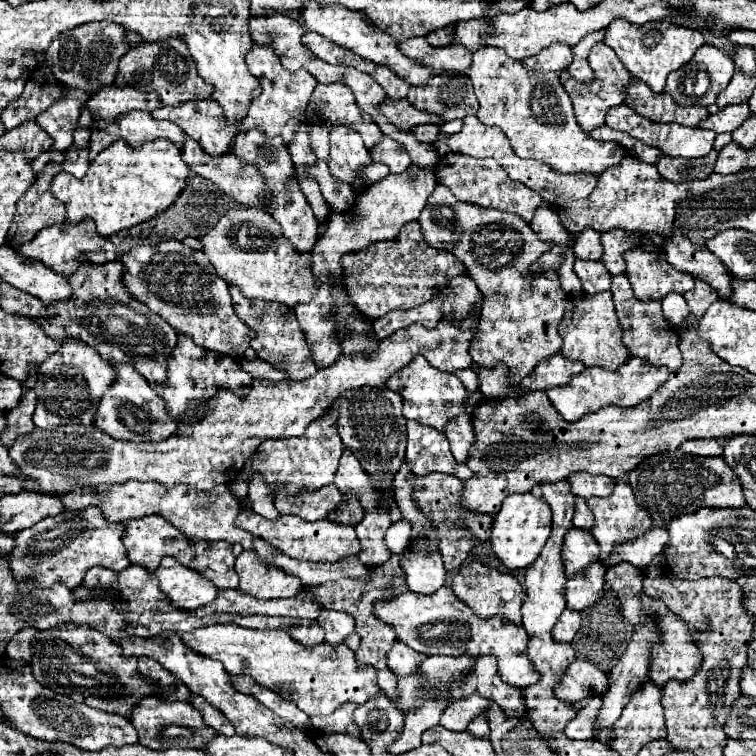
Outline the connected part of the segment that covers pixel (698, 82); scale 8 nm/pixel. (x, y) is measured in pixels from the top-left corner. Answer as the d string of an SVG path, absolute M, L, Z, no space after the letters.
M703 45L703 47L697 49L697 53L693 55L693 59L687 65L683 65L681 69L669 73L663 93L667 93L677 105L683 105L683 107L687 107L687 105L703 105L703 103L711 105L711 103L715 103L717 95L731 81L733 71L735 71L735 65L733 65L729 55L719 51L717 47Z

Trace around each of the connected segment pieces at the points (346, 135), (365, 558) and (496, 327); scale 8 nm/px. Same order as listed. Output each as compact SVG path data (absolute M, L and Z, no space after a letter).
M335 127L331 131L331 151L329 151L329 169L331 175L339 181L351 185L353 191L363 191L367 185L357 175L357 171L371 161L369 151L363 145L359 133L347 127Z
M343 449L343 455L341 455L341 461L339 461L339 469L335 473L335 485L339 487L339 491L343 495L353 495L359 499L361 507L363 507L363 521L357 523L357 537L361 541L361 553L357 555L365 565L383 565L391 553L389 549L383 545L383 537L385 537L385 531L387 527L391 525L391 503L393 503L393 497L391 497L391 491L389 489L383 489L381 485L375 485L371 481L371 477L367 477L367 471L363 471L363 465L359 463L359 459L349 451L349 449Z
M437 183L427 199L419 223L423 239L435 249L451 251L465 263L467 273L471 273L479 291L487 297L481 323L469 343L469 353L475 363L483 367L493 367L497 361L505 363L511 369L509 383L515 385L541 359L561 351L563 339L559 337L557 325L563 319L567 295L561 289L559 275L555 271L545 271L533 279L529 275L529 265L537 261L541 253L549 251L553 243L537 239L529 223L513 213L457 201L441 183Z

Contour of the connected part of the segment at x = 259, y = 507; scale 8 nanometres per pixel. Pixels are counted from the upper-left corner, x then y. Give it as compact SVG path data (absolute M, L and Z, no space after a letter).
M255 471L251 475L247 503L249 503L249 507L253 507L255 513L259 513L263 517L279 517L279 513L275 511L275 505L271 501L269 485L267 485L267 481L263 479L263 475L259 471Z

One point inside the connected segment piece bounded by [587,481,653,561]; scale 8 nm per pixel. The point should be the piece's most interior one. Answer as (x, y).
(618, 519)

